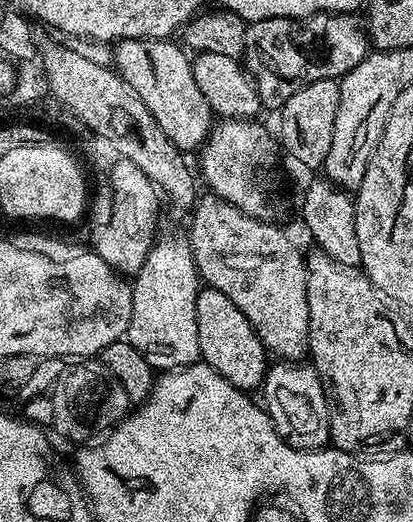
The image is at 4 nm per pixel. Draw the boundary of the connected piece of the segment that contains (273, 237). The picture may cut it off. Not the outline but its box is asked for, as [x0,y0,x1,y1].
[187,192,309,360]

